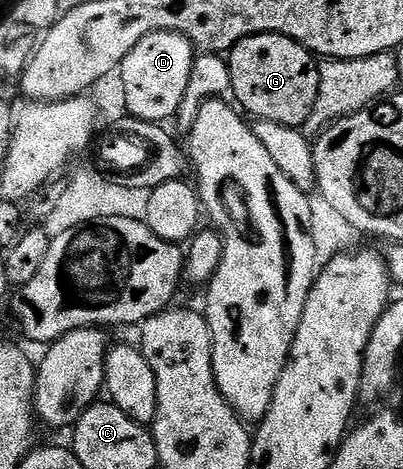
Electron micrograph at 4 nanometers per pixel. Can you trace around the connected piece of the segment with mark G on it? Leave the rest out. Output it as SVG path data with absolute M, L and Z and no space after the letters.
M264 33L240 41L229 50L227 60L232 96L237 96L236 104L250 118L280 125L304 126L319 95L319 61L314 54L283 35Z

